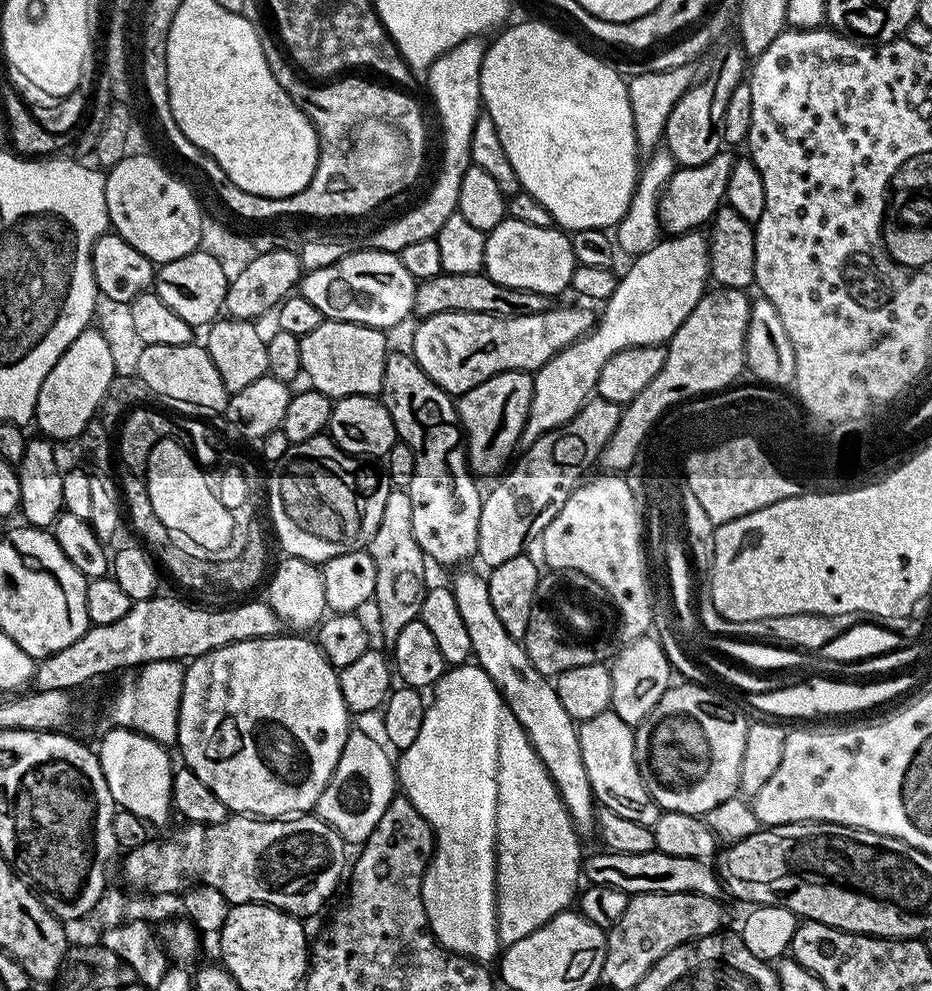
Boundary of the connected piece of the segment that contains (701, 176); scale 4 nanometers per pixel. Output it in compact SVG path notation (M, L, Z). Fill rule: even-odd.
M721 150L702 166L677 167L673 172L660 194L660 227L668 236L681 236L707 225L725 203L726 182L734 163L734 156L728 152Z

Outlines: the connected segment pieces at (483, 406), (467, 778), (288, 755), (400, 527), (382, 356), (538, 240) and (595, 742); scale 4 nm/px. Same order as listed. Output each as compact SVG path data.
M500 372L459 397L460 427L464 429L468 467L477 477L495 477L509 467L520 444L531 401L532 376L527 372Z
M475 662L458 664L445 671L444 677L431 689L430 703L424 709L422 730L418 734L417 740L410 747L403 749L399 756L398 763L395 765L399 787L402 789L403 795L407 796L408 801L414 806L414 810L418 810L418 814L422 814L422 818L426 818L426 822L434 833L434 851L424 875L422 898L428 915L428 927L432 929L432 935L449 952L458 952L477 962L488 962L488 959L492 955L495 957L502 948L500 924L502 927L508 928L509 937L512 940L526 938L526 934L530 934L541 928L546 922L550 922L559 912L565 911L571 905L568 904L571 900L573 903L577 899L578 887L576 888L576 883L581 883L582 880L581 837L576 835L576 827L572 824L568 807L560 797L560 791L556 789L551 774L538 758L536 751L533 750L532 743L528 740L523 726L518 722L518 718L514 718L510 706L506 706L502 694L494 686L494 682L490 682L490 678L481 670L479 664Z
M281 634L261 640L234 642L230 646L222 646L218 650L195 657L185 667L176 744L184 755L183 763L186 767L194 770L194 774L198 774L198 778L202 778L202 782L206 782L206 786L210 786L210 790L218 794L218 798L227 806L229 813L261 818L287 818L297 814L311 813L316 807L318 798L322 798L322 790L326 790L334 774L334 766L338 766L338 758L342 758L342 746L346 746L346 738L350 731L350 723L348 724L350 713L342 698L340 677L337 669L333 668L320 651L320 645L311 639L303 640L300 636L303 635Z
M393 487L382 510L382 522L378 522L378 530L374 530L374 538L366 550L376 567L374 605L380 611L380 628L388 642L395 642L404 627L410 626L410 622L419 617L426 591L426 557L418 546L418 538L414 538L414 521L408 491Z
M324 319L310 334L300 337L302 372L315 391L333 398L376 396L382 386L390 345L379 328Z
M505 218L492 232L487 233L486 254L483 271L491 280L502 286L534 290L543 296L559 297L559 292L568 292L577 262L574 258L572 237L567 231L553 226L529 226Z
M606 711L578 724L582 763L586 766L586 778L590 778L592 794L601 808L614 810L630 822L654 825L658 822L661 808L646 790L640 767L636 761L636 734L633 725L622 722L614 711Z

